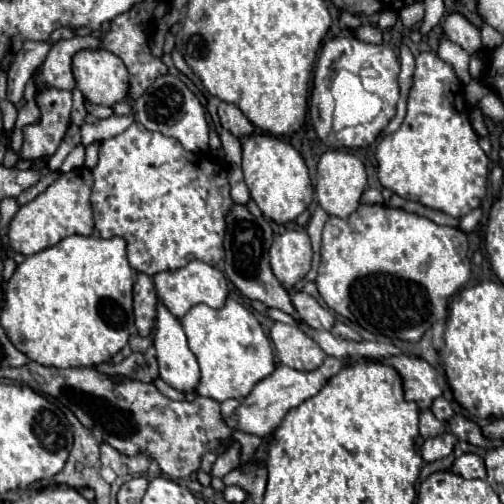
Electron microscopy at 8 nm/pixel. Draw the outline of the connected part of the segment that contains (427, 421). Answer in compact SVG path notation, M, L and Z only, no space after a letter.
M426 409L426 411L420 413L420 435L422 435L424 439L442 435L442 433L446 433L446 431L448 431L448 427L446 427L442 421L438 421L438 419L432 415L432 411Z

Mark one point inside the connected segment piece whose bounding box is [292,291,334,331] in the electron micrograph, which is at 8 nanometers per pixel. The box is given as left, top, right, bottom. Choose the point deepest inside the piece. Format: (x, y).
(309, 310)

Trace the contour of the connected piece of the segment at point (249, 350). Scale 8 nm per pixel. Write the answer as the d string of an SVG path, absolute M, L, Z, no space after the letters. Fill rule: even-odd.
M230 297L220 309L194 305L180 319L180 323L186 331L188 345L200 363L200 381L196 387L198 395L220 403L232 397L244 399L260 379L268 377L276 369L270 341L264 335L258 319Z

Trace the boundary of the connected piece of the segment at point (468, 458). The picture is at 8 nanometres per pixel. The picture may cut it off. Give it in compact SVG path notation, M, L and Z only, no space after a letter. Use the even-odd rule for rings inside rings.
M464 453L462 457L458 457L450 471L464 479L486 479L484 461L480 455L474 455L474 453Z

